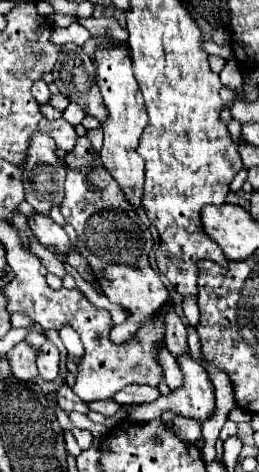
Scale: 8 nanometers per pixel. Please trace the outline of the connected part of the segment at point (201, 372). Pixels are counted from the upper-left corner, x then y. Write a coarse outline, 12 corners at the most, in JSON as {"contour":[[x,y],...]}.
{"contour":[[182,354],[182,386],[152,404],[132,406],[138,422],[164,412],[204,422],[214,410],[208,372]]}

